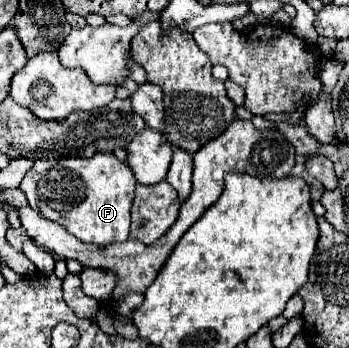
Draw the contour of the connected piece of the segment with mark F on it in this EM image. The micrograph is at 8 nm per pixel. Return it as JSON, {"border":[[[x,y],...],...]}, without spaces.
{"border":[[[96,153],[90,159],[36,159],[32,169],[20,183],[28,205],[44,219],[62,225],[70,235],[84,243],[108,245],[126,241],[130,231],[130,207],[134,201],[136,179],[128,163],[122,163],[114,153]]]}

